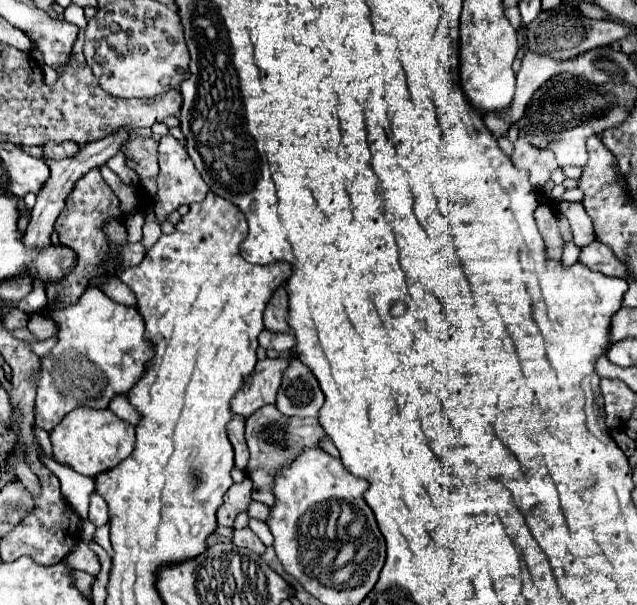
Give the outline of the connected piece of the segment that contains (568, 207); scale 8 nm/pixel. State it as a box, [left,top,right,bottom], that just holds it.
[559,202,595,248]

